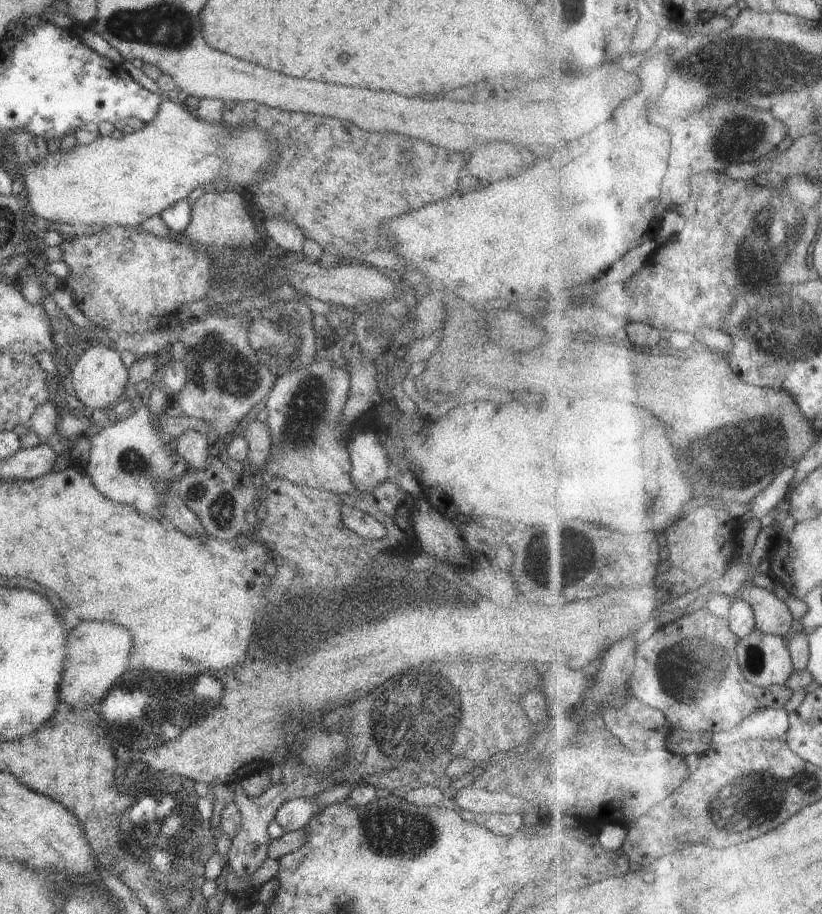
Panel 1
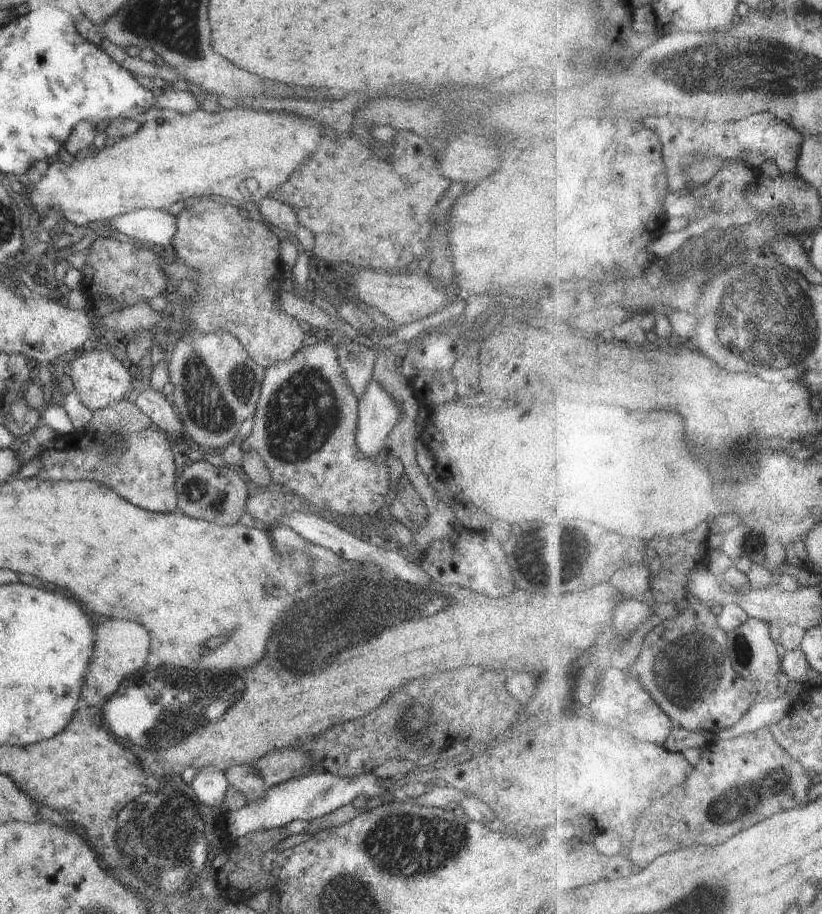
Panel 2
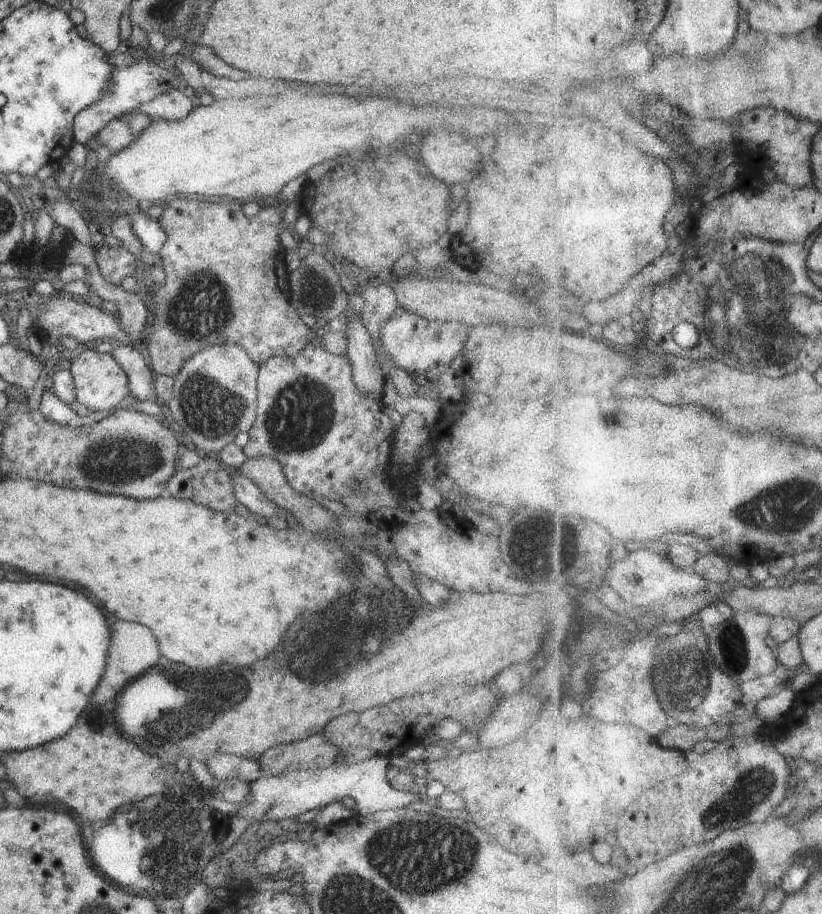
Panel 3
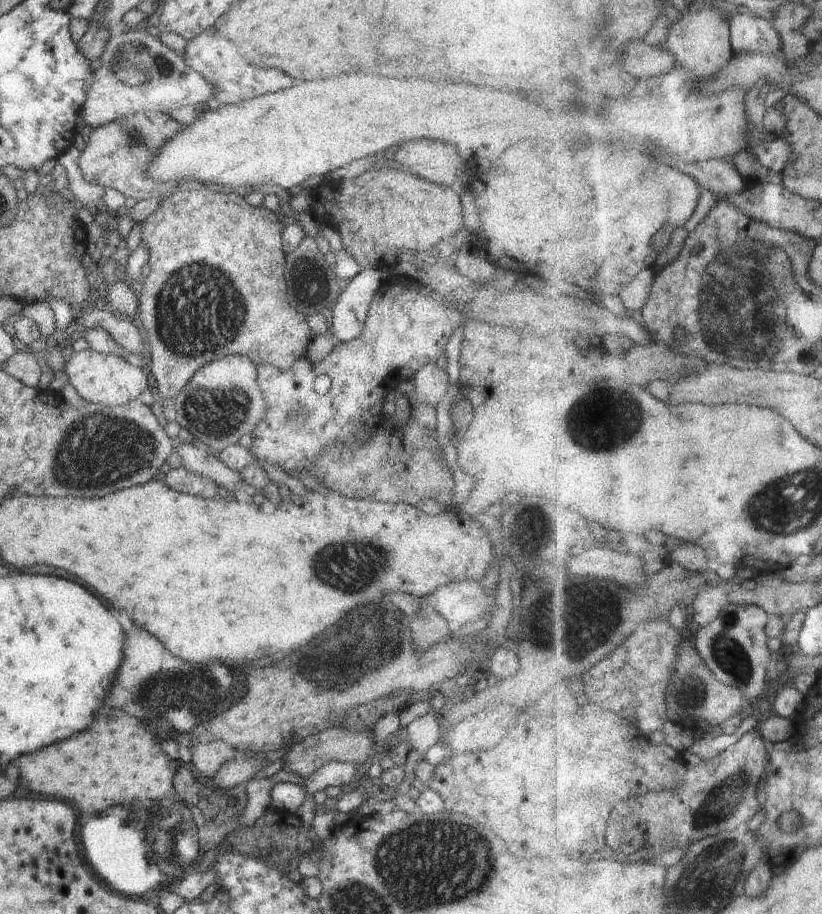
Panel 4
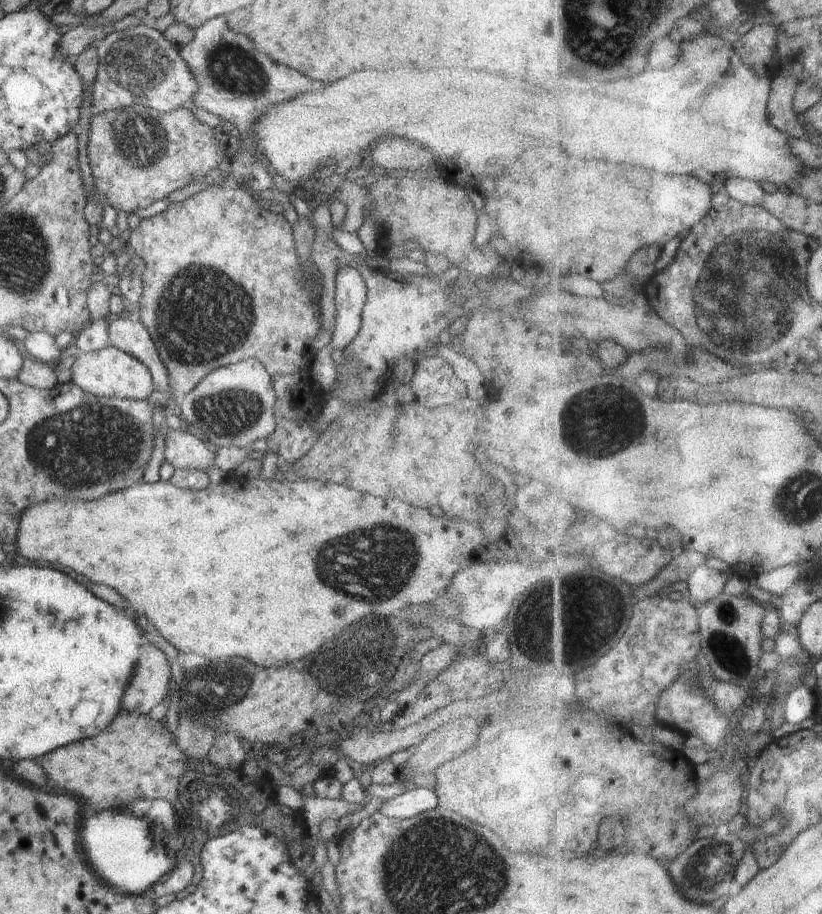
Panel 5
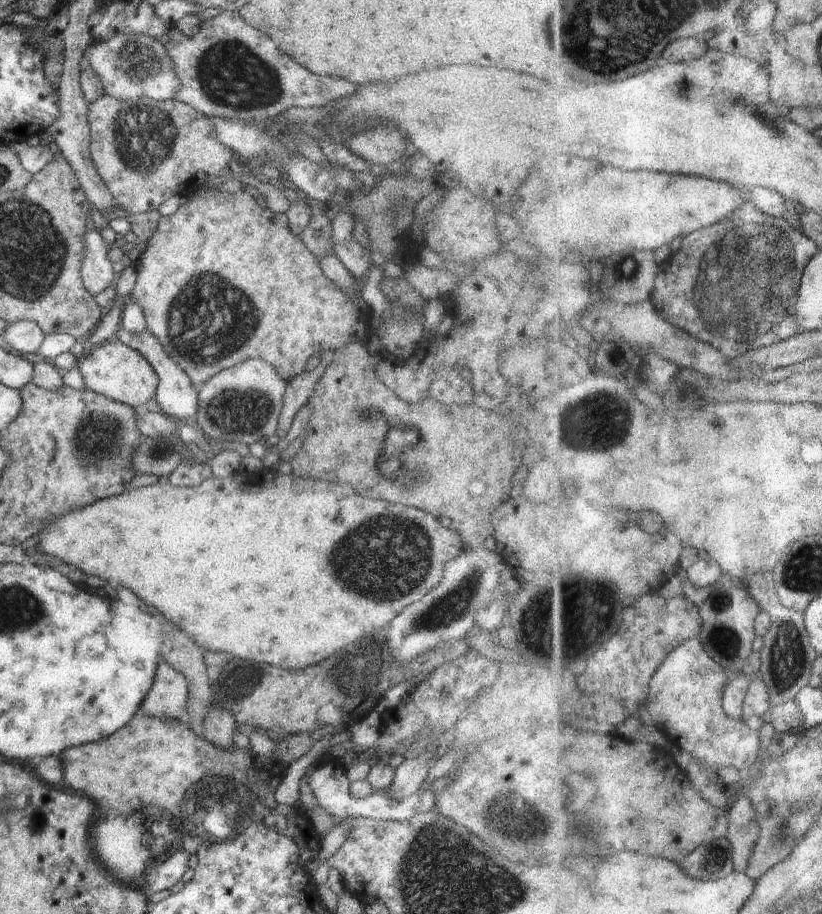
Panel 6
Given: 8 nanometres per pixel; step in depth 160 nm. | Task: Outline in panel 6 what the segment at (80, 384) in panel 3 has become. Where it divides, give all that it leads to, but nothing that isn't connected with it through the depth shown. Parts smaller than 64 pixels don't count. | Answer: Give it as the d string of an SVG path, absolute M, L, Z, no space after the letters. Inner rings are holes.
M115 338L95 346L90 354L79 362L78 368L89 391L127 404L136 410L144 409L146 402L154 398L158 375L142 354Z

